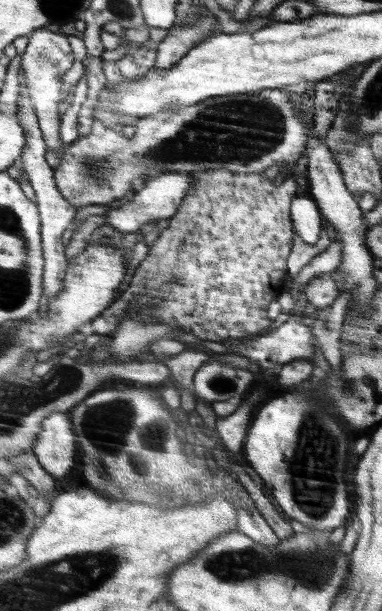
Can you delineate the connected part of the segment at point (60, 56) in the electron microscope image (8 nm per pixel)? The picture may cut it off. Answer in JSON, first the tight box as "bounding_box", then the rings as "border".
{"bounding_box":[21,27,73,151],"border":[[[47,27],[37,28],[29,35],[29,42],[21,56],[21,68],[25,70],[25,85],[29,89],[40,130],[42,131],[46,147],[51,151],[64,151],[66,144],[63,144],[59,137],[59,97],[61,97],[61,77],[73,65],[73,53],[67,43],[67,35],[59,35],[47,31]]]}

